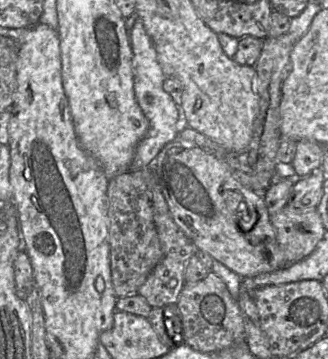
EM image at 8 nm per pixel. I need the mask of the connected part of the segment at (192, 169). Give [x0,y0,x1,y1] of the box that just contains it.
[152,140,292,279]

